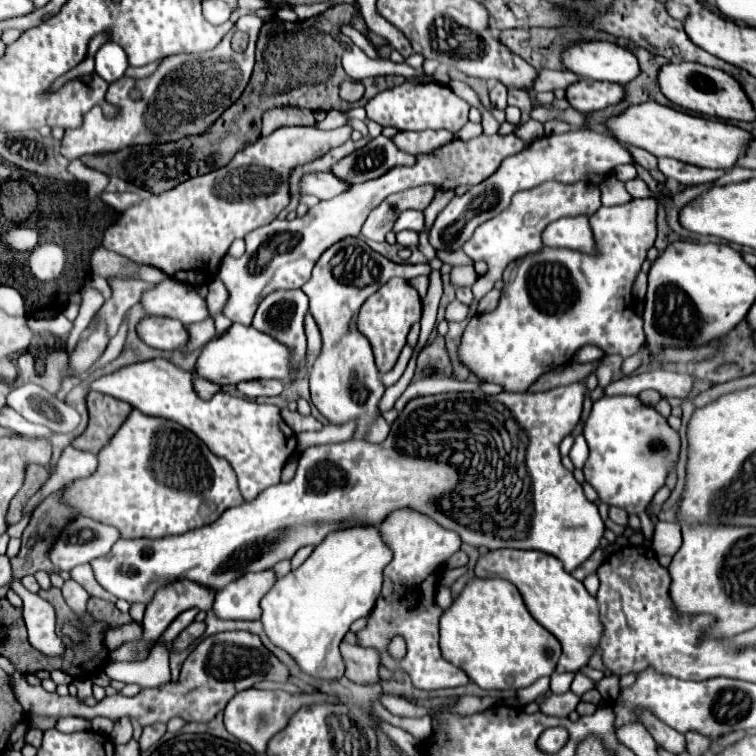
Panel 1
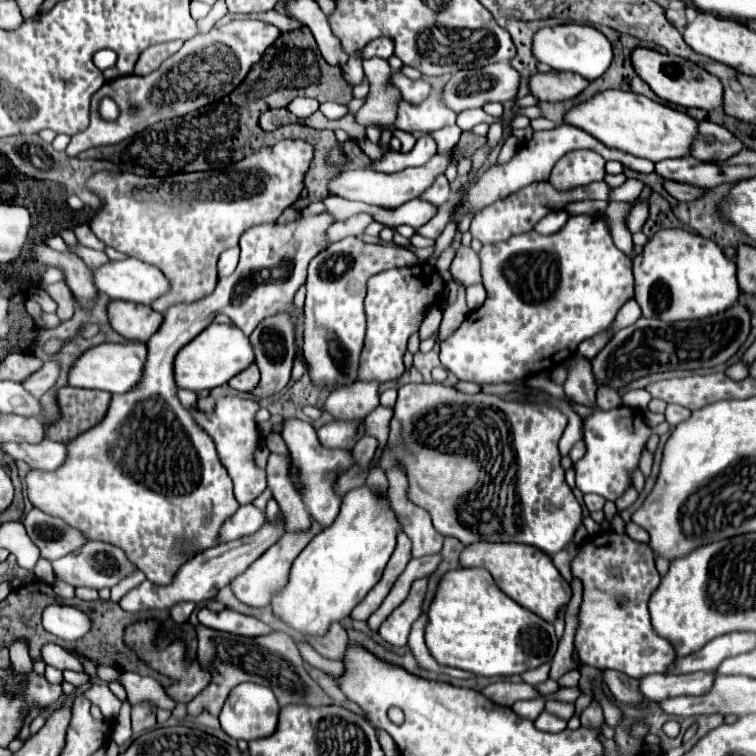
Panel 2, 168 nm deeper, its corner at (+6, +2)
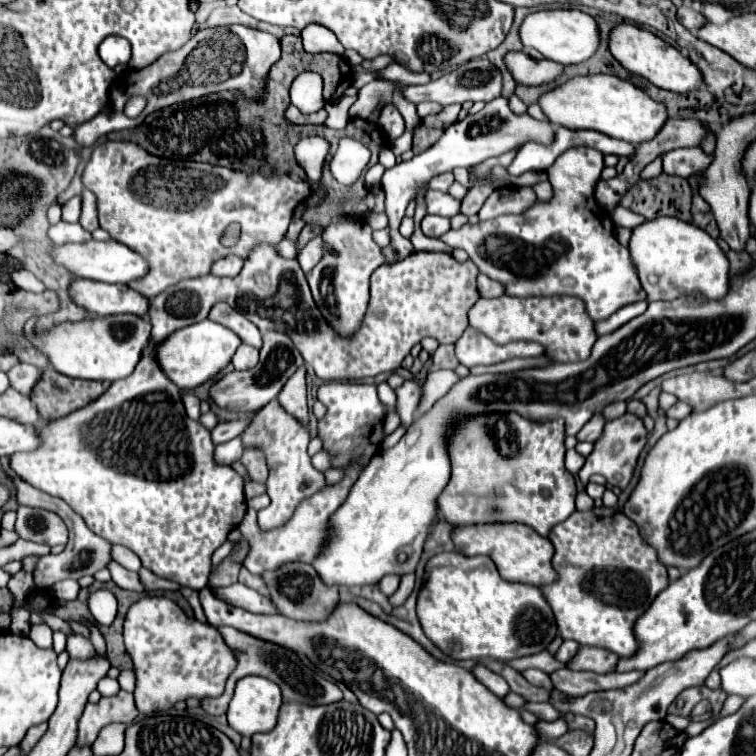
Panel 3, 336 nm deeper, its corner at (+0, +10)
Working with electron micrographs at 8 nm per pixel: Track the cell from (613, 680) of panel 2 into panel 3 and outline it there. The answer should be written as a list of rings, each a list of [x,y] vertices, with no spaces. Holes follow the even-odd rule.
[[[581,646],[577,656],[567,664],[571,670],[591,670],[597,674],[609,674],[615,672],[619,658],[617,654],[605,650],[605,648],[593,648],[593,646]]]

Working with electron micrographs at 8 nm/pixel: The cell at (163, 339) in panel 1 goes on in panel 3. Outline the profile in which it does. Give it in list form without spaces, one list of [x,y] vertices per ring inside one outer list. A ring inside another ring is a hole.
[[[79,278],[71,284],[69,292],[77,306],[83,306],[95,316],[133,314],[145,318],[149,314],[149,298],[127,284],[105,284]]]

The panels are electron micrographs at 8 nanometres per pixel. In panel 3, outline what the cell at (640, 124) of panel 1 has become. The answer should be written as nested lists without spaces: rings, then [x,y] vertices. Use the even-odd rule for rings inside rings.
[[[607,74],[577,76],[553,92],[543,94],[539,98],[539,106],[553,126],[567,126],[573,130],[591,128],[617,140],[625,140],[633,146],[653,140],[669,120],[663,102],[655,102],[647,92],[633,86],[631,82]]]

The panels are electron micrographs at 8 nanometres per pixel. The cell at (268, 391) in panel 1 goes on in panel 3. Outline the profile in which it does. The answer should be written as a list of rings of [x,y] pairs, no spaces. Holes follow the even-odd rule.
[[[241,344],[233,356],[233,366],[235,370],[249,370],[249,368],[255,368],[257,362],[259,362],[259,350],[253,348],[253,346],[247,346],[247,344]]]

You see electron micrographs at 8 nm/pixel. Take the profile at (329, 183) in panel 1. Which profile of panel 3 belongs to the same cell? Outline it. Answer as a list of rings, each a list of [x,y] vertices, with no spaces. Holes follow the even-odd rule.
[[[501,96],[493,102],[489,102],[481,112],[469,114],[465,120],[455,122],[453,126],[449,126],[449,130],[445,130],[443,136],[429,150],[425,150],[423,154],[417,154],[411,160],[399,162],[393,168],[385,170],[385,174],[381,178],[381,188],[385,192],[385,204],[389,208],[389,228],[391,228],[391,238],[393,238],[391,246],[385,248],[385,258],[387,258],[385,264],[399,262],[415,250],[413,244],[399,234],[399,224],[405,216],[405,210],[407,210],[409,202],[417,200],[419,188],[427,186],[433,176],[443,174],[443,172],[451,172],[457,166],[463,166],[463,168],[477,166],[483,160],[499,156],[499,154],[507,152],[515,146],[521,146],[529,140],[551,142],[551,138],[553,138],[553,126],[549,122],[533,120],[529,114],[523,114],[523,116],[513,114],[511,108],[509,108],[509,100]]]

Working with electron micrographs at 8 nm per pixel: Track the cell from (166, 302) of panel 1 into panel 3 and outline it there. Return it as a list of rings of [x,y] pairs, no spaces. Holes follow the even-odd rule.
[[[91,240],[83,244],[63,244],[63,246],[55,246],[51,250],[51,256],[57,264],[65,266],[69,272],[73,272],[79,278],[99,280],[109,284],[129,284],[137,278],[143,278],[149,272],[149,264],[145,262],[145,258],[141,258],[141,254],[133,252],[131,248],[127,248],[117,240],[107,240],[107,242]]]

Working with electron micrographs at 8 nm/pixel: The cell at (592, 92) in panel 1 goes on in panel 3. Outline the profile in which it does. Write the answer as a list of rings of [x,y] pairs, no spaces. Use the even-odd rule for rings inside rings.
[[[509,52],[505,56],[507,68],[513,74],[513,78],[519,84],[525,86],[541,86],[541,84],[549,84],[553,80],[557,80],[565,66],[553,60],[533,60],[529,54],[525,52]]]

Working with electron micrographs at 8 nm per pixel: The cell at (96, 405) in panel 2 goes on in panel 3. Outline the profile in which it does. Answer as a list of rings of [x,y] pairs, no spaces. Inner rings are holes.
[[[49,368],[43,372],[43,378],[31,392],[31,400],[37,406],[43,420],[53,422],[61,416],[67,416],[91,402],[95,402],[111,382],[89,382],[67,378],[57,370]]]

